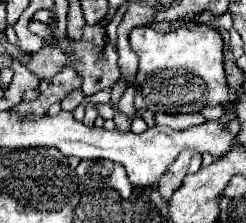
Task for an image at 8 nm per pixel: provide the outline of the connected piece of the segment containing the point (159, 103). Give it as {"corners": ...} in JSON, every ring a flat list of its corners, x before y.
{"corners":[[200,24,194,30,174,30,174,32,156,32,148,28,134,28,130,32,130,46,138,54,138,74,134,80,136,98,134,108,136,110,150,110,150,112,166,112,166,114,178,114,180,110,192,110,198,112,204,106,220,106,228,102,228,86,226,76,222,68,222,38,216,30,208,28,206,24]]}

